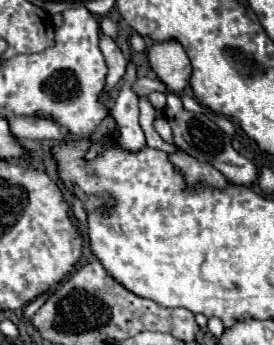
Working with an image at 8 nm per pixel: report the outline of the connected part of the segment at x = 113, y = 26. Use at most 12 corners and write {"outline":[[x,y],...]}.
{"outline":[[104,16],[99,22],[101,33],[116,39],[117,24]]}

